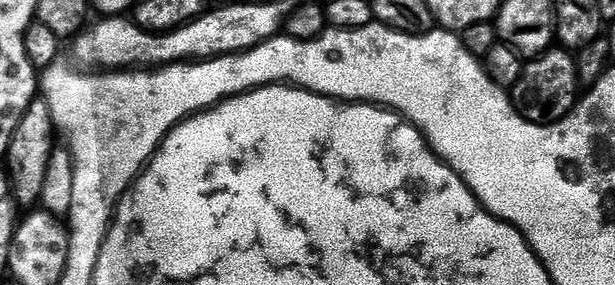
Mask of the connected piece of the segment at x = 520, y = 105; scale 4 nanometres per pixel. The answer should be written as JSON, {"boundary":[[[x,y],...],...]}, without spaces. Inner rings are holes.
{"boundary":[[[552,47],[546,53],[532,56],[524,64],[521,79],[517,79],[510,94],[511,100],[515,102],[515,108],[527,121],[535,121],[538,125],[549,125],[552,121],[559,121],[569,116],[575,110],[575,105],[581,96],[576,58],[563,47]]]}

